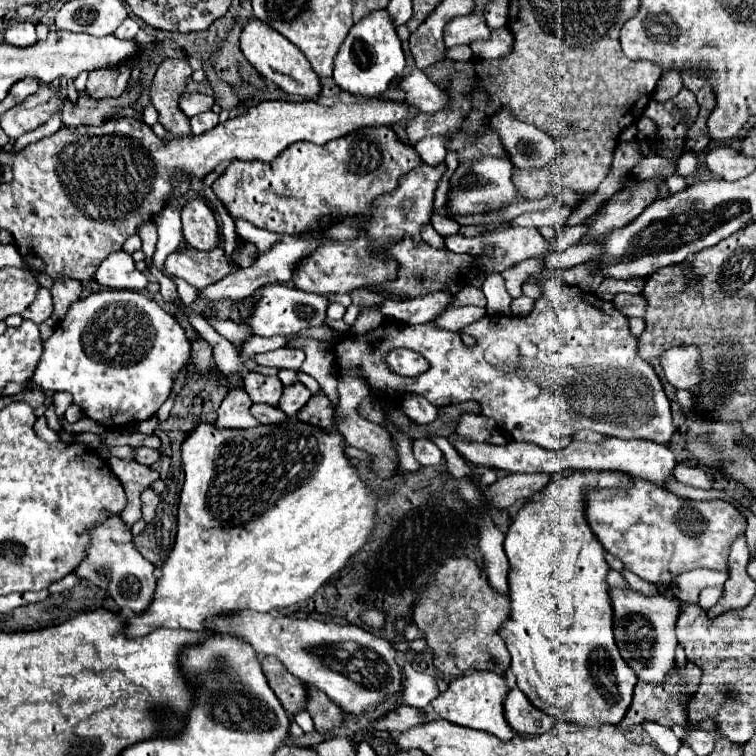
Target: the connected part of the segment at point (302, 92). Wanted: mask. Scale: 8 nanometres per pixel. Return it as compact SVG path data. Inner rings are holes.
M257 18L249 20L249 24L243 28L241 50L243 50L245 58L249 60L249 64L261 76L265 76L269 82L277 84L283 92L287 92L291 96L301 96L301 98L307 98L307 100L313 100L321 94L321 80L315 74L315 70L311 68L305 54L301 50L297 50L297 46L293 46L285 36L281 36L279 32L275 32L267 24L259 22Z

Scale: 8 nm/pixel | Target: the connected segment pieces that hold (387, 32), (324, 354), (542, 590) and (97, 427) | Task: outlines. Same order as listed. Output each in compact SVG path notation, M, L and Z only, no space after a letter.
M377 10L365 16L349 30L345 42L341 44L335 56L333 80L339 84L341 90L371 100L389 90L391 80L403 76L403 68L405 68L405 56L395 26L385 10Z
M295 338L287 344L287 348L301 348L305 352L307 358L301 370L311 374L319 382L319 386L335 406L337 404L337 366L335 366L331 344L317 342L313 338Z
M577 470L573 474L567 474L559 480L551 480L541 492L537 492L535 496L531 496L521 508L519 512L513 516L509 530L505 534L505 554L509 558L509 598L511 598L511 614L507 618L507 622L503 622L501 626L501 638L507 644L507 650L511 654L511 670L517 678L517 686L521 688L521 692L533 702L533 706L537 706L539 710L555 716L561 722L575 722L579 726L601 726L605 722L609 724L617 724L633 698L633 688L637 684L637 676L633 674L633 670L629 670L629 666L625 664L625 660L621 658L617 644L613 640L613 606L611 606L611 598L609 598L609 586L607 586L607 574L609 574L609 564L605 560L605 548L601 546L601 542L597 540L597 536L593 534L587 518L585 518L585 498L587 492L591 490L607 490L607 488L615 488L615 490L629 490L633 488L633 478L627 476L625 472L617 472L617 470L601 470L601 472L593 472L593 470Z
M86 416L80 419L80 422L70 424L66 419L61 421L62 427L70 432L80 433L80 432L92 432L96 434L103 434L107 429L100 423L87 418Z

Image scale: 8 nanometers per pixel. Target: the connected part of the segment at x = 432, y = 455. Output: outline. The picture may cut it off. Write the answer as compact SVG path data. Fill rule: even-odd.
M429 438L413 440L413 456L421 466L435 466L443 460L441 450Z

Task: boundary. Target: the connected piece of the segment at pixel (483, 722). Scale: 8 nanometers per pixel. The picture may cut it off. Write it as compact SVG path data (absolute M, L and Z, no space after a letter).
M473 670L463 674L461 678L453 680L449 684L449 688L437 696L433 700L433 710L437 716L459 724L459 726L467 726L467 728L477 728L477 730L485 730L489 734L495 734L501 740L511 740L515 736L515 730L511 730L509 722L505 722L505 694L509 694L509 686L507 686L507 678L505 674L497 674L497 672L489 672L489 670Z

